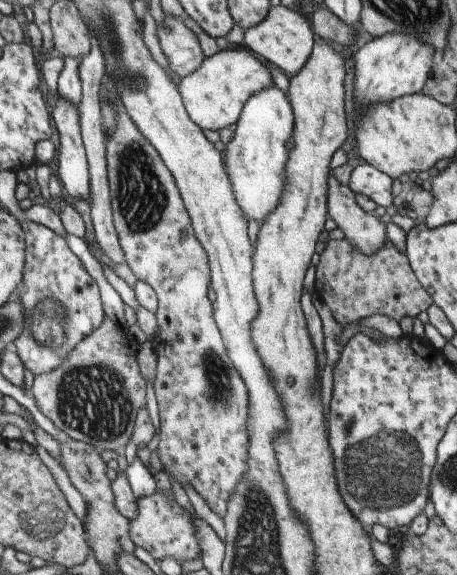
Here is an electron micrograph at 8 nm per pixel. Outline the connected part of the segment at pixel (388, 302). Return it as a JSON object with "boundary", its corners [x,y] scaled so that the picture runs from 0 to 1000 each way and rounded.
{"boundary":[[[759,414],[724,416],[700,442],[698,457],[691,461],[687,508],[698,515],[702,525],[711,525],[720,532],[729,553],[746,563],[799,560],[799,553],[807,553],[814,546],[842,546],[851,553],[875,558],[886,550],[912,550],[950,527],[943,513],[908,480],[891,443],[877,442],[860,428],[860,421],[849,416],[834,428],[834,435],[825,435],[821,442],[794,442],[790,435],[772,431],[772,424]]]}

